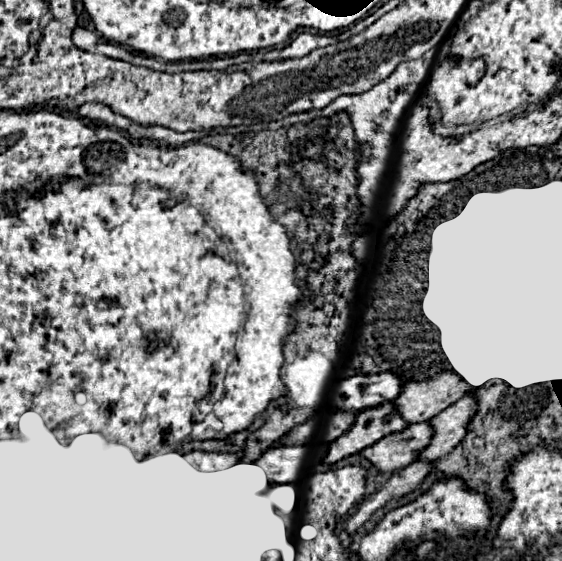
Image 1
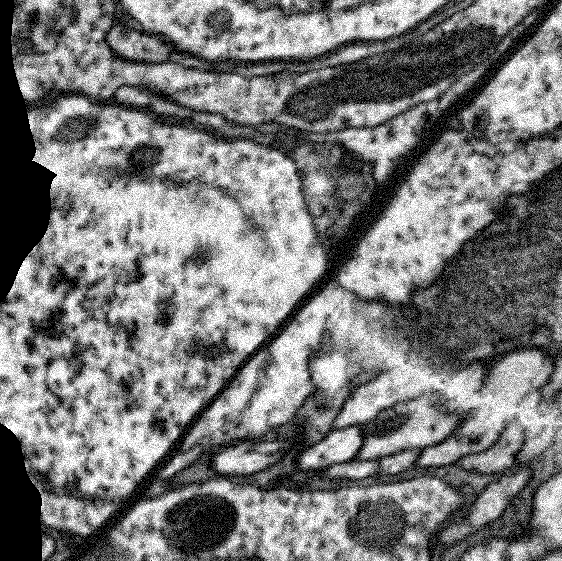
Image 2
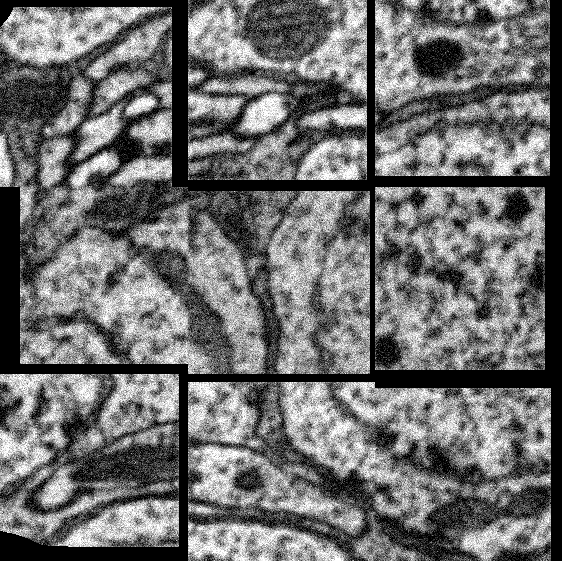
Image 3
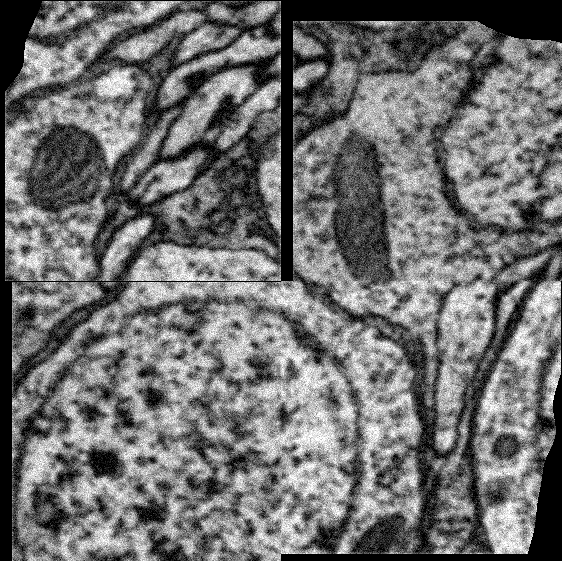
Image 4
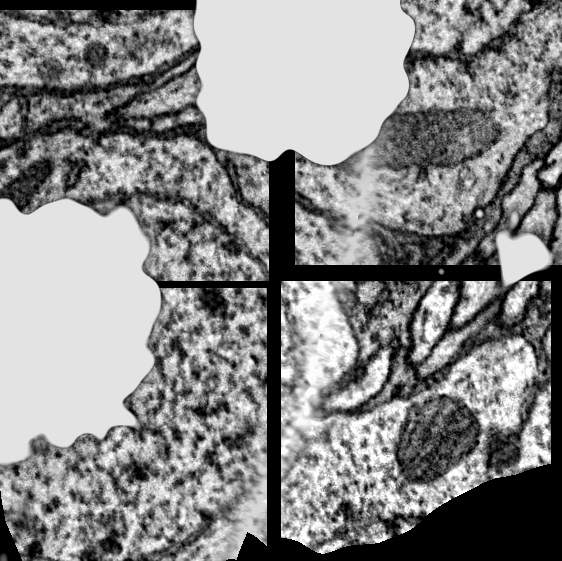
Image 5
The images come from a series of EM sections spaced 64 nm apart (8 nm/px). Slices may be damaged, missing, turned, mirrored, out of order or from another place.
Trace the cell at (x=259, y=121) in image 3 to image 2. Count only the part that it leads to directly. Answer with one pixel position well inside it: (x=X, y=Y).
(x=340, y=446)

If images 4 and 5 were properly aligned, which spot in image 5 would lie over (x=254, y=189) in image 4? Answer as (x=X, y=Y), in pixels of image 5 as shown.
(x=419, y=238)

